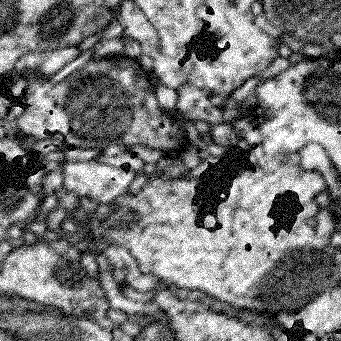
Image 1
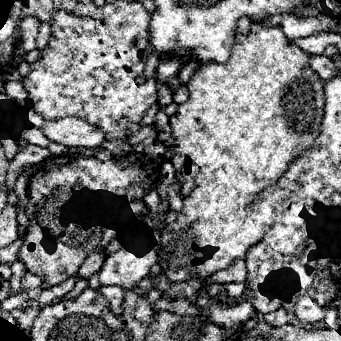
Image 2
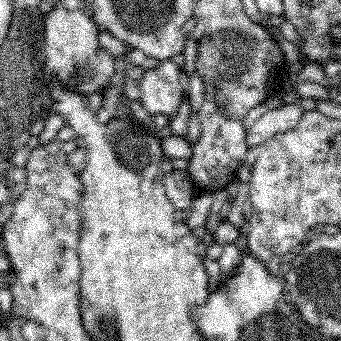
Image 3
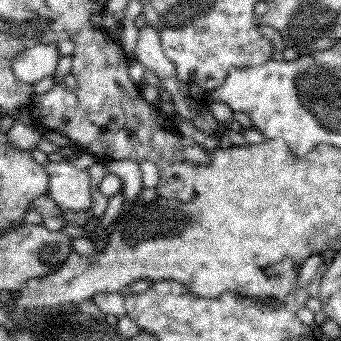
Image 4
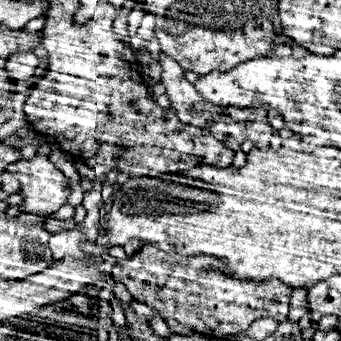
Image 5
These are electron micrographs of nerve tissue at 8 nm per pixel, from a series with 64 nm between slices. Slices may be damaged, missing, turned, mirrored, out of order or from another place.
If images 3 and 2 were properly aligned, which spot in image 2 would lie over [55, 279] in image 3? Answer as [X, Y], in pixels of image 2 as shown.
[309, 171]

